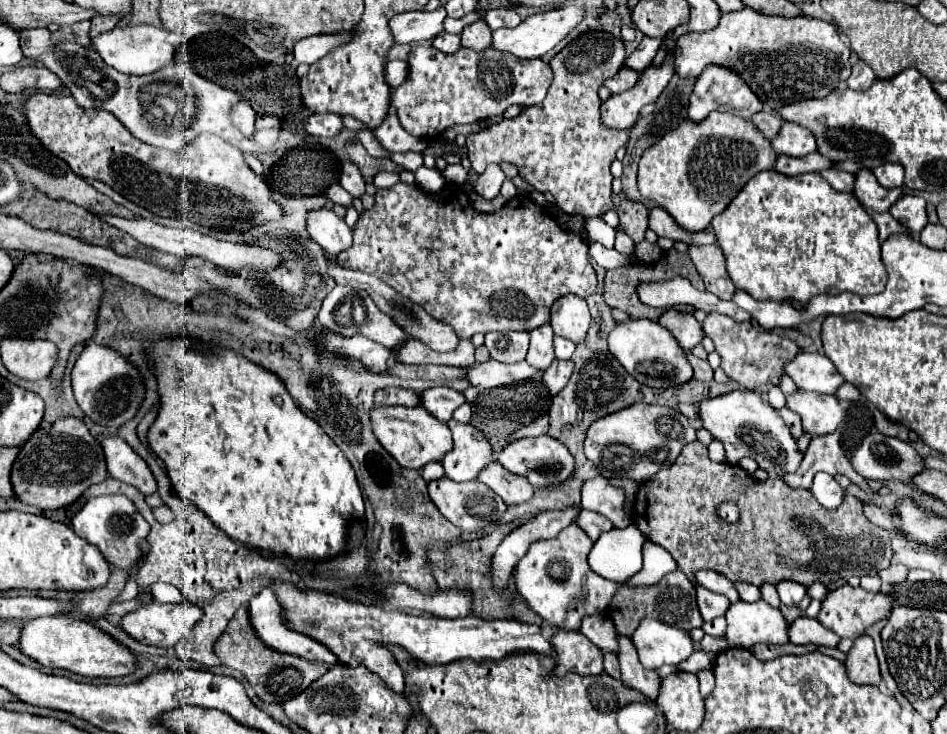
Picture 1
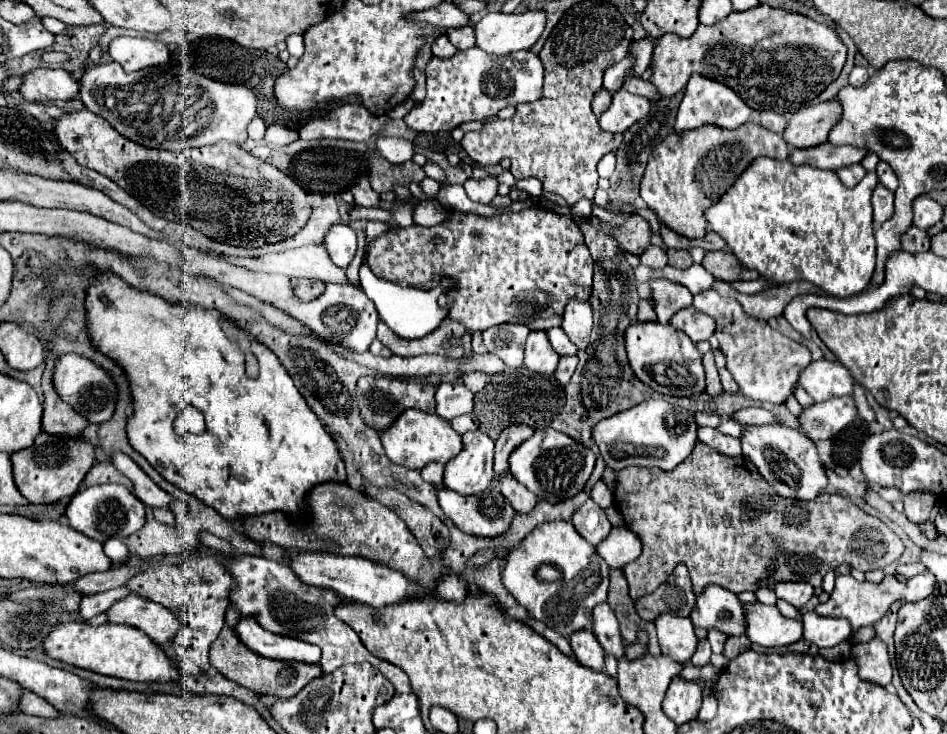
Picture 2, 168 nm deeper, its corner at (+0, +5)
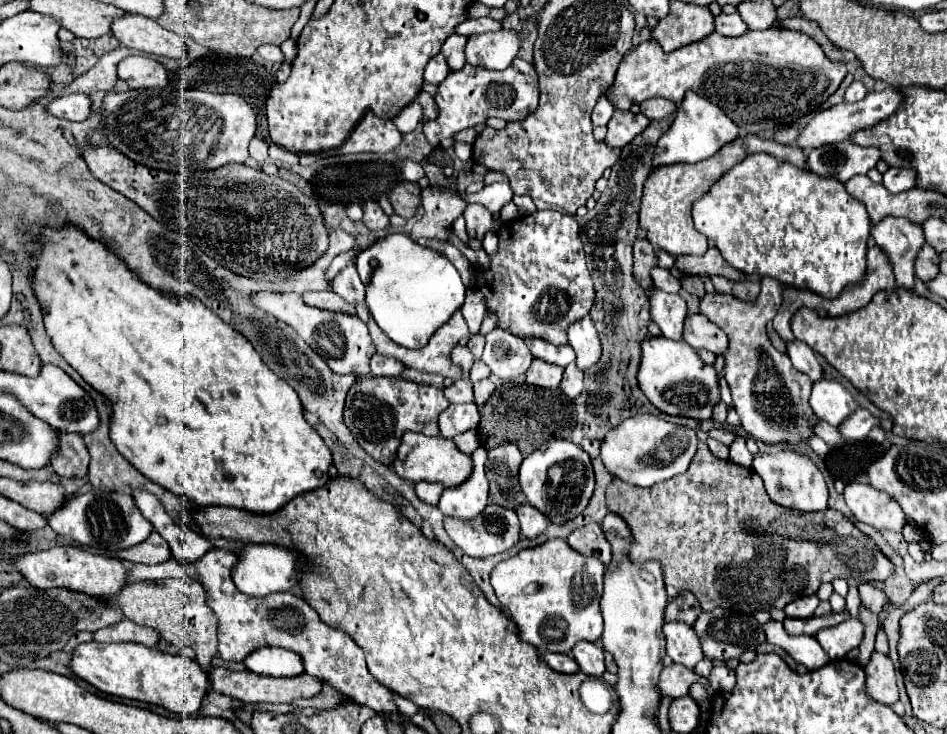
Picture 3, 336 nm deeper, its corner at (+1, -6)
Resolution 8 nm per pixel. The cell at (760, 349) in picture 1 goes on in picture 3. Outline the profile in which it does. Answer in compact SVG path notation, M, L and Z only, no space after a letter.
M763 277L760 283L758 301L754 303L744 303L724 293L708 293L700 301L700 313L718 325L730 339L724 353L724 379L730 385L742 429L766 445L808 445L820 421L808 403L812 381L808 375L794 369L788 355L776 351L766 335L766 323L782 305L784 285L768 277Z

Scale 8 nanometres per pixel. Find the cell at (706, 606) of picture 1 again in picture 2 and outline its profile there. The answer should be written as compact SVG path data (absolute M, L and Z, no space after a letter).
M709 584L697 596L691 620L701 628L721 628L727 636L743 636L743 604L733 592L717 584Z

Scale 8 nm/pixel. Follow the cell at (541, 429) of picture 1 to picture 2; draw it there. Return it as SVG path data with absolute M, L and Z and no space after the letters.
M515 424L515 426L509 426L509 428L505 428L501 432L501 436L497 438L497 448L495 448L495 472L509 470L509 464L507 464L509 454L521 442L525 442L527 438L531 438L533 432L535 430L531 426L525 426L525 424Z

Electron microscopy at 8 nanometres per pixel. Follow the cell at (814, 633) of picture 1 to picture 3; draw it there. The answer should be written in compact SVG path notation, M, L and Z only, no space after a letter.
M846 619L844 623L822 629L816 635L820 647L828 653L832 661L844 659L852 649L860 645L862 637L864 637L864 625L856 619Z

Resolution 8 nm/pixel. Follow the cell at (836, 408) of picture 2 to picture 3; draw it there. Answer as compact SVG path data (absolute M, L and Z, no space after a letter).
M858 407L856 413L854 413L852 417L848 417L848 419L844 421L844 425L840 425L840 433L842 433L842 437L844 437L846 441L848 441L848 439L860 441L860 439L864 439L864 437L870 433L870 429L872 429L874 425L882 427L884 431L888 431L888 429L892 427L892 421L890 421L890 419L880 419L880 417L872 415L868 409Z

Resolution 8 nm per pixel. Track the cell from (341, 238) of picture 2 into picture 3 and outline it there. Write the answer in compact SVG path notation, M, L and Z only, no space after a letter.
M348 265L344 271L340 271L332 281L332 291L340 295L346 303L364 303L364 285L358 277L358 271L354 265Z

